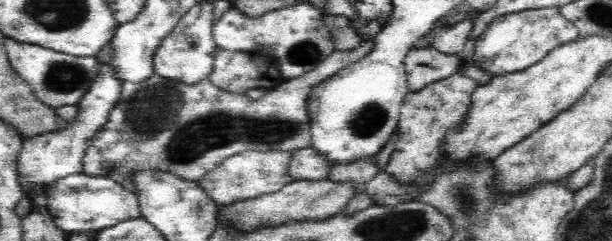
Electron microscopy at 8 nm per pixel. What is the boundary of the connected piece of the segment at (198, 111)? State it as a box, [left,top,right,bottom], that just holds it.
[79,40,376,196]

